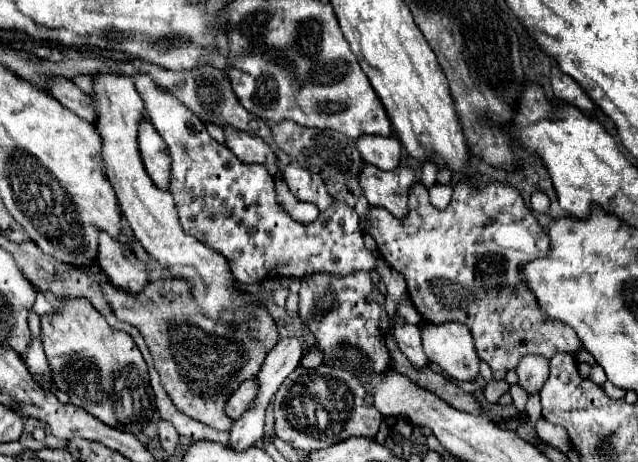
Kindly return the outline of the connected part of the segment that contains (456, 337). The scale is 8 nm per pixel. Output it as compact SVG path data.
M419 323L421 343L427 359L437 363L449 377L457 381L471 381L479 373L479 357L475 355L475 345L471 343L471 333L461 323Z

